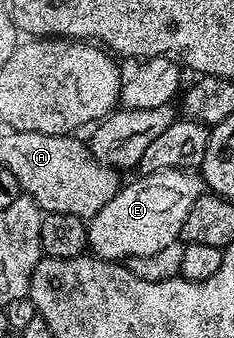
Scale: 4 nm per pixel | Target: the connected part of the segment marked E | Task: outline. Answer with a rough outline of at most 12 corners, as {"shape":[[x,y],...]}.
{"shape":[[164,169],[122,184],[88,218],[103,261],[178,240],[200,172]]}

